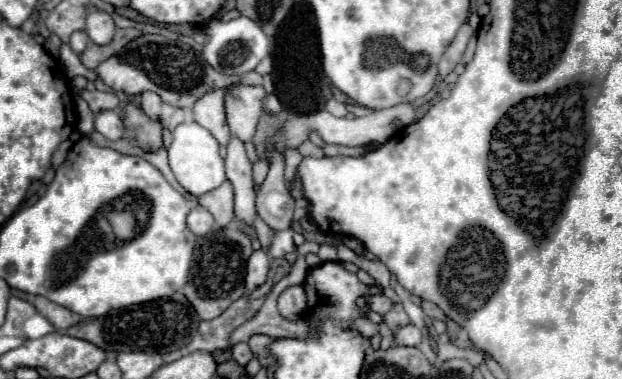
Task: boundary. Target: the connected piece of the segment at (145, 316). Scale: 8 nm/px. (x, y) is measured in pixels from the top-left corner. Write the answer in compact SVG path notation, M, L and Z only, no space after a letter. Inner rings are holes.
M176 292L172 298L166 300L154 300L146 302L140 306L132 306L126 310L114 310L102 318L92 318L84 320L68 330L70 336L88 340L96 344L98 348L110 352L112 356L118 352L156 352L156 354L166 354L172 350L184 348L196 334L198 318L192 308L192 304Z

